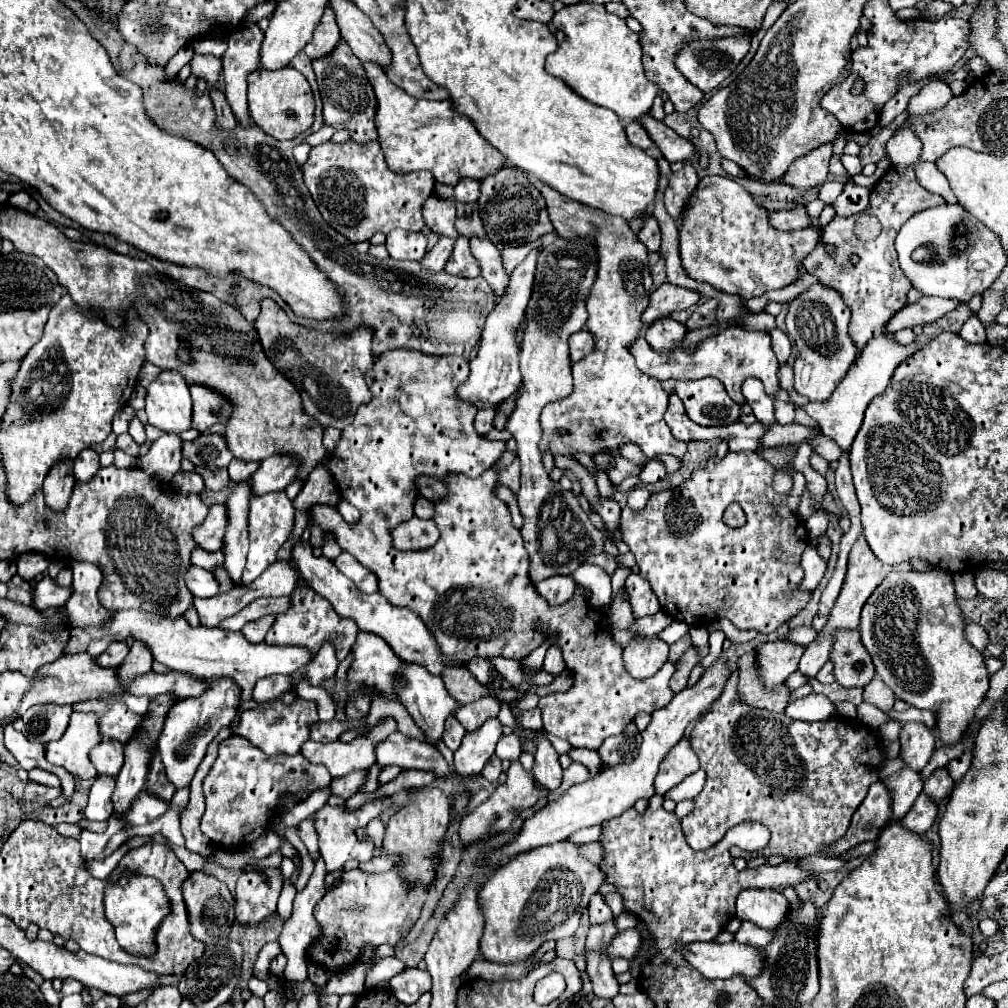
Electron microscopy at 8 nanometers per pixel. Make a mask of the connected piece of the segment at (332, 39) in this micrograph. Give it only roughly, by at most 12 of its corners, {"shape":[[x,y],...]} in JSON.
{"shape":[[327,4],[311,42],[303,48],[309,58],[325,56],[341,34],[333,8]]}

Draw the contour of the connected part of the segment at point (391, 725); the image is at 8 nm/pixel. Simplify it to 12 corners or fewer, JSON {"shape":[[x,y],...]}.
{"shape":[[395,720],[353,742],[309,742],[301,754],[327,766],[333,778],[365,772],[375,746],[395,730]]}

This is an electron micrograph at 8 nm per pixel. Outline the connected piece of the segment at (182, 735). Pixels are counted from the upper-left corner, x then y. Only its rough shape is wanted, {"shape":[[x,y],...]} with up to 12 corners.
{"shape":[[241,686],[179,700],[157,752],[177,788],[193,780],[207,746],[239,714]]}

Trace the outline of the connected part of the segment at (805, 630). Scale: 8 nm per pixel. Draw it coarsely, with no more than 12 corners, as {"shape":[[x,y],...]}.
{"shape":[[799,626],[787,632],[785,640],[809,646],[821,632],[813,626]]}

